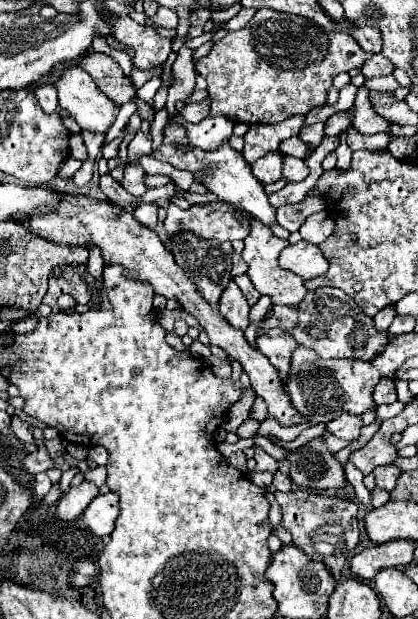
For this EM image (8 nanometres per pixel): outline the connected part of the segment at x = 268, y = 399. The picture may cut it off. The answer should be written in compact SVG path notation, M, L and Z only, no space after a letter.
M63 194L61 204L55 212L35 214L35 216L17 218L17 220L23 222L25 228L33 230L39 236L45 236L47 240L53 240L55 244L67 244L67 246L95 244L103 250L105 264L123 264L125 276L141 278L141 280L149 282L155 288L157 294L163 294L167 298L177 298L181 302L181 306L187 312L191 312L199 320L199 324L207 330L209 342L215 344L215 346L221 346L227 352L229 358L235 358L235 360L241 362L243 370L249 374L249 380L251 380L255 394L265 400L269 416L273 416L275 420L279 420L285 426L303 422L303 418L297 414L297 410L293 410L289 396L283 392L279 372L273 368L273 364L259 350L255 350L247 344L241 330L233 330L233 326L229 326L221 318L219 310L209 306L201 298L201 294L197 294L197 288L193 286L193 282L189 282L189 278L185 278L183 270L175 264L173 254L165 248L165 244L159 240L159 236L153 230L141 226L129 210L115 206L113 202L107 202L107 200Z

